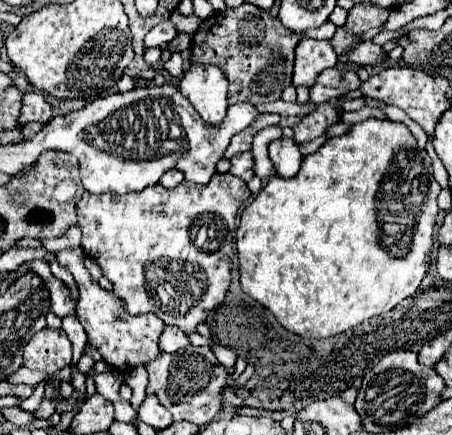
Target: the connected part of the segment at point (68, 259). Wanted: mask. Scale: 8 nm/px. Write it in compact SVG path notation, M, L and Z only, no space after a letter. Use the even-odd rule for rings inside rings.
M81 247L71 251L59 251L57 261L73 273L75 283L79 287L79 303L75 315L85 327L89 343L101 353L103 361L111 367L111 371L119 373L127 373L137 365L147 365L149 361L157 359L161 355L159 337L165 329L165 323L157 315L129 315L123 299L119 299L111 291L103 291L97 283L91 281L89 271L83 267L81 253L83 253Z

